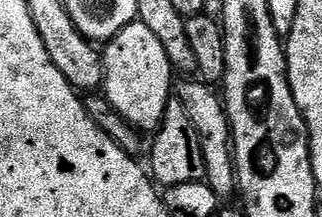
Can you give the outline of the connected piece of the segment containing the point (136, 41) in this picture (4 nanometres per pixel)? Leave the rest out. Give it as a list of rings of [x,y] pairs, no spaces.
[[[135,20],[126,25],[116,37],[105,43],[101,56],[102,67],[106,73],[104,97],[112,104],[112,108],[116,108],[116,112],[120,112],[120,116],[124,116],[124,120],[132,123],[135,130],[139,132],[157,131],[158,127],[162,125],[162,117],[172,97],[172,82],[170,86],[172,67],[163,46],[160,45],[160,40],[156,40],[155,34],[144,23]]]

